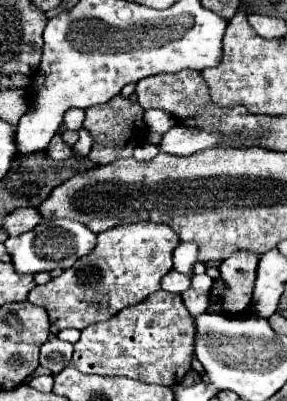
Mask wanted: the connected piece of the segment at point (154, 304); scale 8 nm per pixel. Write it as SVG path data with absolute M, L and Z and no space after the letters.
M156 291L138 305L126 307L112 319L88 325L74 343L72 363L82 373L124 375L144 383L176 385L190 369L194 353L194 319L180 295Z

